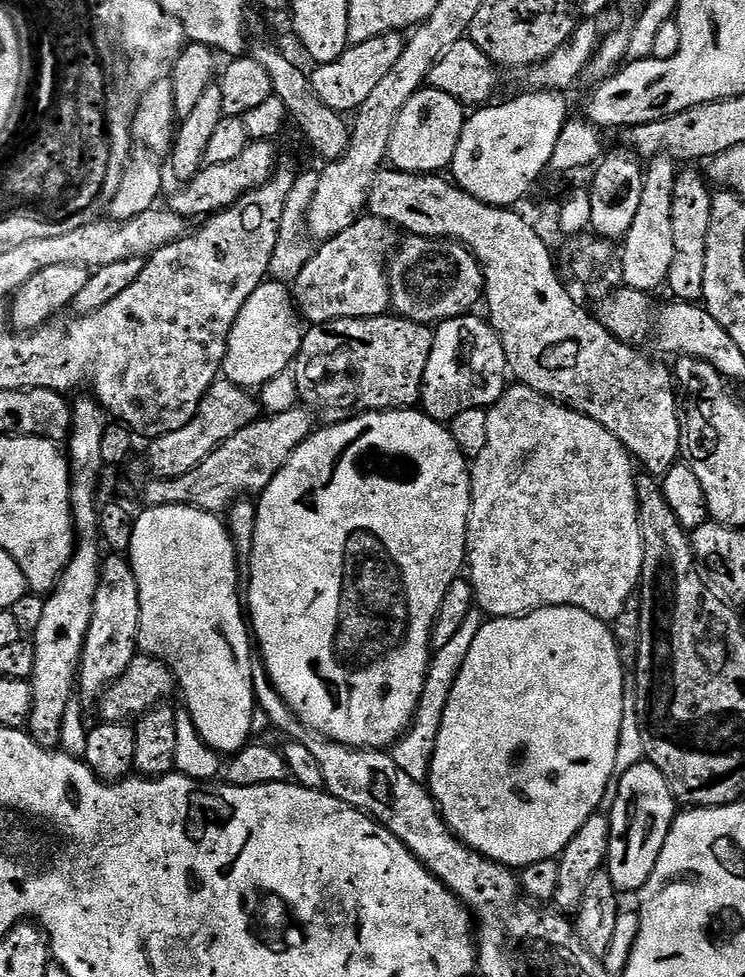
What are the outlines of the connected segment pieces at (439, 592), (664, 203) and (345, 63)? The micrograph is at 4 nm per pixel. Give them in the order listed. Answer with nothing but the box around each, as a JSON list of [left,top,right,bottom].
[[246,407,472,750],[619,154,678,293],[310,30,405,113]]

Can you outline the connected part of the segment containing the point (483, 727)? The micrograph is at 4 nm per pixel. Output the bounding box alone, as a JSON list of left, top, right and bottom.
[426,608,626,870]

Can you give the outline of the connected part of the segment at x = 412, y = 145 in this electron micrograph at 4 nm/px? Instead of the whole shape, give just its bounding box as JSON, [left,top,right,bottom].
[387,87,466,174]

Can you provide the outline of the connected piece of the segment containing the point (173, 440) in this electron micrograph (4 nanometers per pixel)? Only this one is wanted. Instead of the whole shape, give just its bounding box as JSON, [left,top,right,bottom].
[148,382,258,478]

